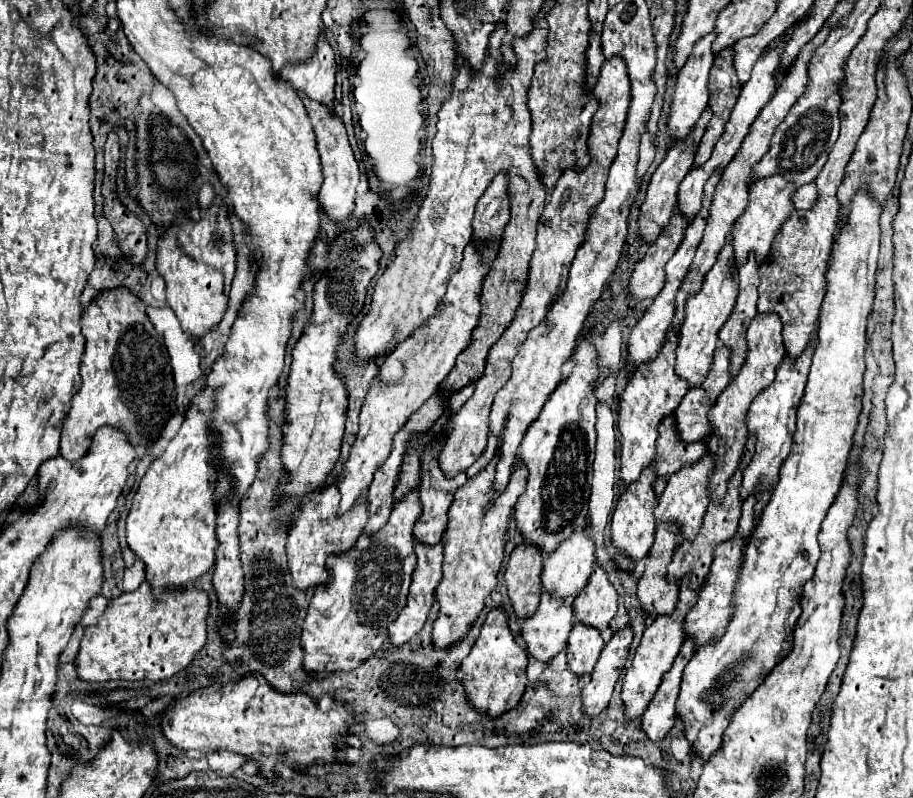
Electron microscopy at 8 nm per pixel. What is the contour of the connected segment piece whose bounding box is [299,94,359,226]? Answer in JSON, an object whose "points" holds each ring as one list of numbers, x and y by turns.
{"points":[[299,94,299,96,311,118,311,124,313,124,313,130,317,136,317,150,321,154,321,166,323,166,325,180,323,180,323,186,319,192,319,204,329,220,333,220,337,226,343,226,347,222,347,218,351,216,351,212,355,210,353,198,355,198,355,188,359,184,359,168,357,168,353,150,351,150,347,134,345,134,345,126,341,122,341,118,331,116,323,104,311,102,311,100,303,98,303,94]]}

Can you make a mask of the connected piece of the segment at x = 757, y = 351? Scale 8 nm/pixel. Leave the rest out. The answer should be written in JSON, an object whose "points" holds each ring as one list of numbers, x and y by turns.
{"points":[[757,314,747,330,747,360,741,368,741,372,737,374,737,378,721,392,721,396,717,398,715,406,711,408,711,422,715,426,715,432,705,440,707,442,707,450,715,456,715,470,711,474,711,486,709,486,709,496,715,498,719,502,719,498,727,492,727,482,733,476,733,472,739,466,741,454,745,450,747,444,747,410,753,402,753,398,771,384,771,380,775,380,775,370,779,366,779,362,783,360,785,354,785,346,783,346,783,338,781,338,781,318,779,314]]}

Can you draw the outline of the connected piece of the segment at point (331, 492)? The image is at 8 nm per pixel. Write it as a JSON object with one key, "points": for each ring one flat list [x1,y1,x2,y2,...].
{"points":[[337,482,325,484,325,488,321,488,319,494,311,494,311,498,301,504,301,510,289,530,285,548,289,558,289,570,293,574,293,584,299,586,299,590,309,590,311,586,325,584,329,580,329,574,325,570,327,556,349,550,361,536,363,526,367,524,367,518,369,518,367,500,355,502,355,506,351,506,351,510,347,510,345,514,337,512,339,500,341,500,341,494,339,494]]}

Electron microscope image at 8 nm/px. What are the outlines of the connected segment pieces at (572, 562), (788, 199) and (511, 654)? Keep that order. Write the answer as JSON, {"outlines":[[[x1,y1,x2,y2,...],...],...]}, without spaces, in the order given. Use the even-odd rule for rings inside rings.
{"outlines":[[[579,526,579,530,573,530,569,538,565,538,543,562,541,582,543,588,549,594,557,594,559,598,575,598,587,584,593,568,595,568,595,542,591,540,589,526]],[[781,174,775,176,765,176,759,178,751,184,751,194,749,194,749,206,743,212,743,216,735,222,731,230,733,238,733,248,735,248,735,262,743,264,747,260,747,254,755,254,759,262,765,260,769,254,773,238,779,234,791,212,795,210,793,206,793,196,797,192,797,184,791,180,785,180]],[[499,606,487,614,479,638,475,640,469,656,461,662,463,686,469,702,477,710,487,710,487,714,493,718,515,708,527,686,525,668,527,668,527,652,515,642,515,636,509,630,507,614]]]}

